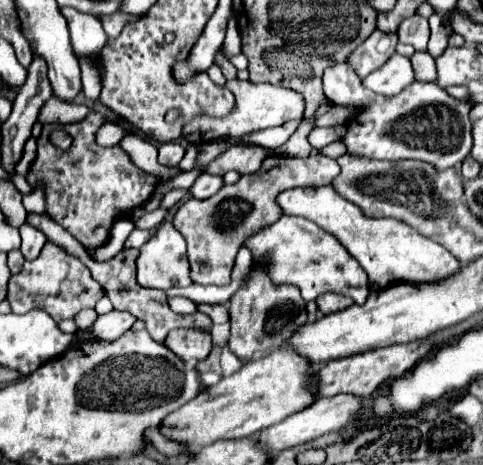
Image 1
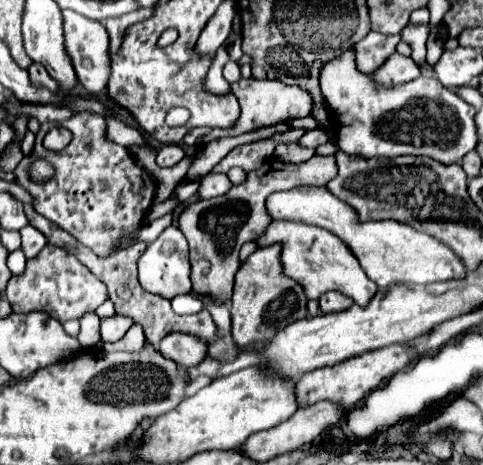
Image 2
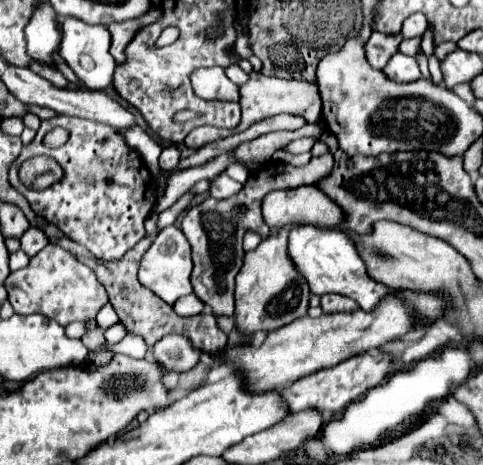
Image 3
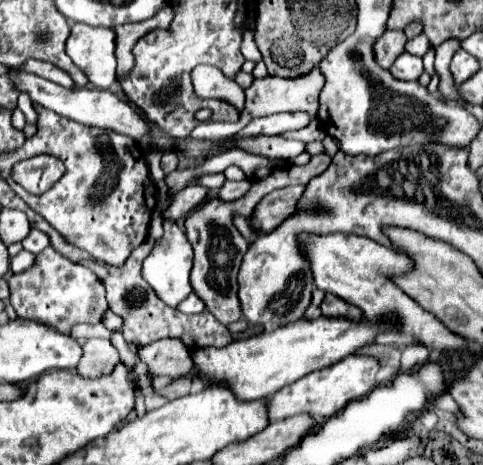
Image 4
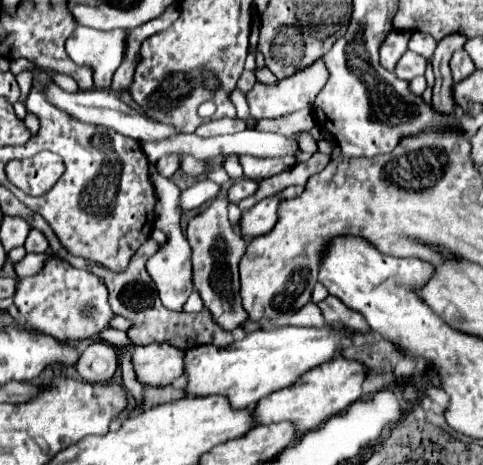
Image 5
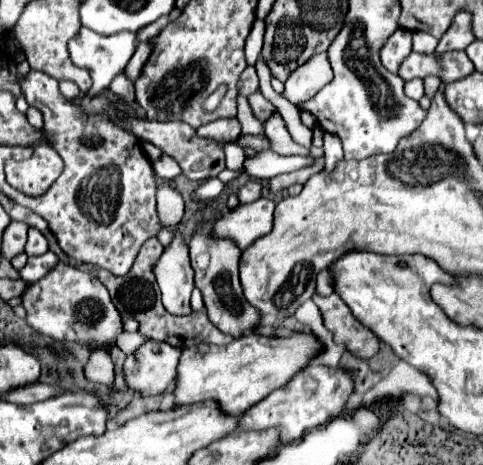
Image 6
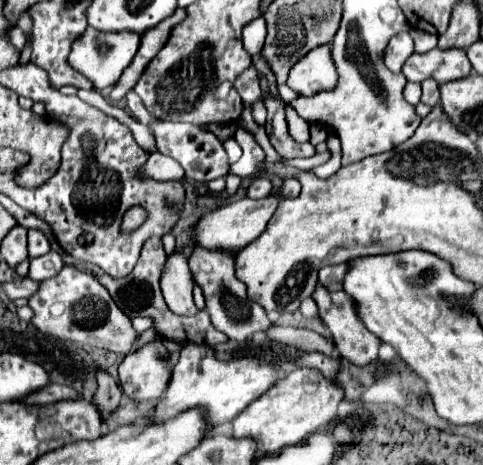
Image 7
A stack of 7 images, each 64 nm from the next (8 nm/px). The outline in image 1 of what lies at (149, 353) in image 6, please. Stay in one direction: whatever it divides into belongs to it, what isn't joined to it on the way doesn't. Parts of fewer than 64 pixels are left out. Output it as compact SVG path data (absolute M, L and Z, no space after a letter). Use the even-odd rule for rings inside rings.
M172 330L166 336L164 346L184 362L200 362L210 354L212 340L210 332L204 330Z

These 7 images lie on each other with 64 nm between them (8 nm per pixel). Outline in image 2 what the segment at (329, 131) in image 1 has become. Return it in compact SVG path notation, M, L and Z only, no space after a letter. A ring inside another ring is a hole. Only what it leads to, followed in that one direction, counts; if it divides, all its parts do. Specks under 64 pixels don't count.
M316 128L316 130L306 132L306 134L300 138L300 142L298 142L298 144L300 144L302 148L316 148L316 146L320 146L320 144L328 142L328 138L330 138L330 134L328 134L326 130Z

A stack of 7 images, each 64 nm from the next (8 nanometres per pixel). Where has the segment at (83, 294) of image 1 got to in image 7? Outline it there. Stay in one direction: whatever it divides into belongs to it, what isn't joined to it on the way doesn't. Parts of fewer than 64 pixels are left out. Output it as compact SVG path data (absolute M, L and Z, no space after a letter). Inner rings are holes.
M64 266L58 276L44 280L40 292L28 300L28 306L34 310L34 326L60 340L92 344L124 356L144 346L138 342L138 332L132 328L130 318L116 306L108 290L92 274L80 272L74 266Z

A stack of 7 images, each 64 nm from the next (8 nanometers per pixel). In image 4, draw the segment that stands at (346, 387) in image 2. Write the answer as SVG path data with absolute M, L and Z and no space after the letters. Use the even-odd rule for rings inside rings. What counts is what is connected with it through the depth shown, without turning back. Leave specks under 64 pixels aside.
M346 356L344 360L340 360L328 368L306 374L300 380L296 380L294 384L278 390L274 396L266 398L268 400L268 420L270 422L284 420L284 418L296 416L296 414L308 414L316 422L328 420L330 416L342 412L348 402L360 400L368 392L372 392L378 368L380 368L378 360L374 360L370 356Z

